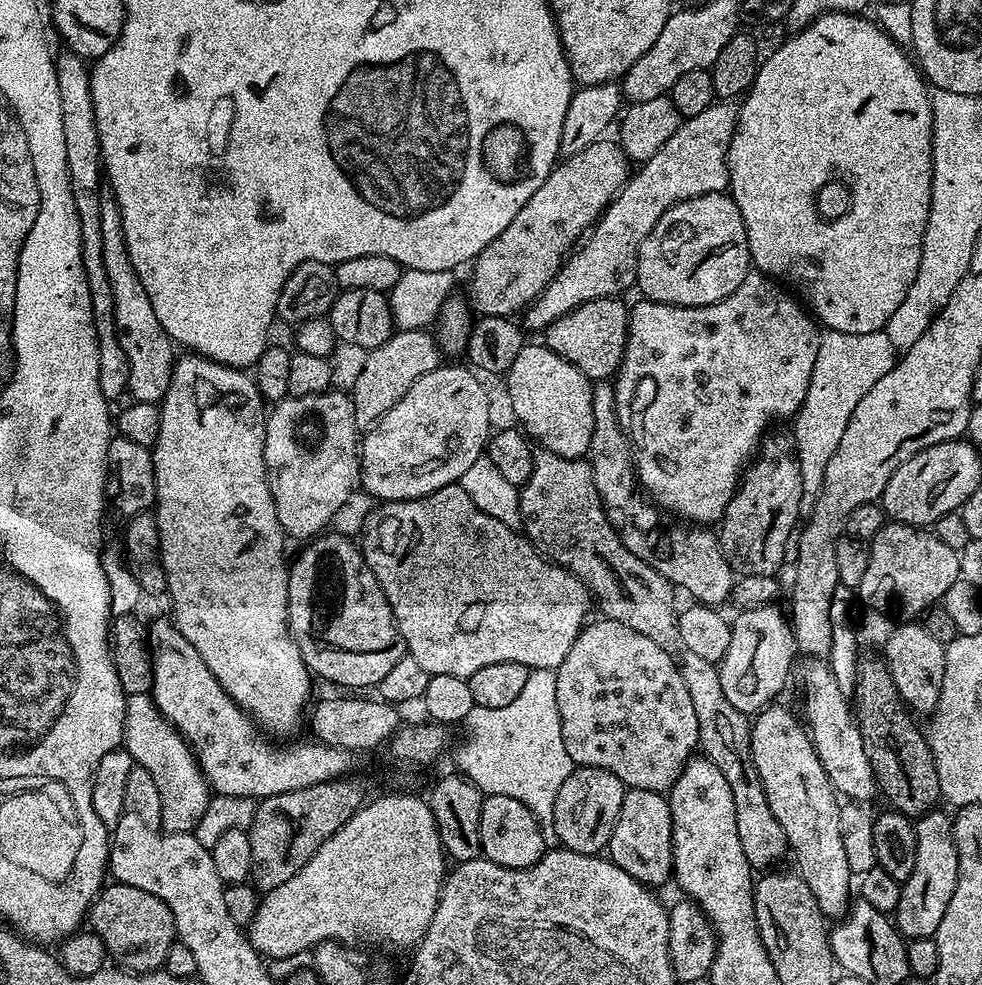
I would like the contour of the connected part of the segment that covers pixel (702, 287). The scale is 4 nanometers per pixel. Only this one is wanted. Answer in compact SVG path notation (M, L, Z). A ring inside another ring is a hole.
M727 191L711 192L702 194L698 198L686 198L670 206L670 210L666 210L666 214L662 214L662 218L654 222L654 230L646 234L638 250L635 287L640 288L639 295L645 300L687 308L710 306L734 294L734 290L742 286L742 282L748 277L752 267L746 226L742 222L742 214L738 206L732 201Z

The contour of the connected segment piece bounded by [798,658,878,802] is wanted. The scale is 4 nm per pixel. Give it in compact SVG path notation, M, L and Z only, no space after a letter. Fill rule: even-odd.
M804 658L798 664L798 676L804 683L804 716L808 735L812 738L812 745L816 748L818 758L822 762L822 770L830 778L832 787L836 789L841 797L852 802L868 802L873 795L877 795L876 779L872 777L872 767L866 758L866 750L862 746L862 734L859 723L854 715L853 707L850 705L849 697L838 686L831 667L820 658Z

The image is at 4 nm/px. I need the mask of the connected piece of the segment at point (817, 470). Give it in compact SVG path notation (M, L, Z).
M827 329L821 333L810 387L792 422L792 437L796 446L799 473L802 475L805 505L815 503L815 497L819 495L824 481L826 464L834 456L855 407L879 378L893 369L897 359L898 350L884 331L847 334Z

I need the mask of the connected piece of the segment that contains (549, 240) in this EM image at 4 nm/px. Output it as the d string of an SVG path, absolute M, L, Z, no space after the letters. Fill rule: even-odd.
M611 138L594 142L586 150L561 159L546 182L530 194L530 202L514 214L514 222L471 265L472 277L468 280L466 296L473 309L480 316L512 318L523 313L556 278L566 257L620 193L629 175L630 161L619 143Z

